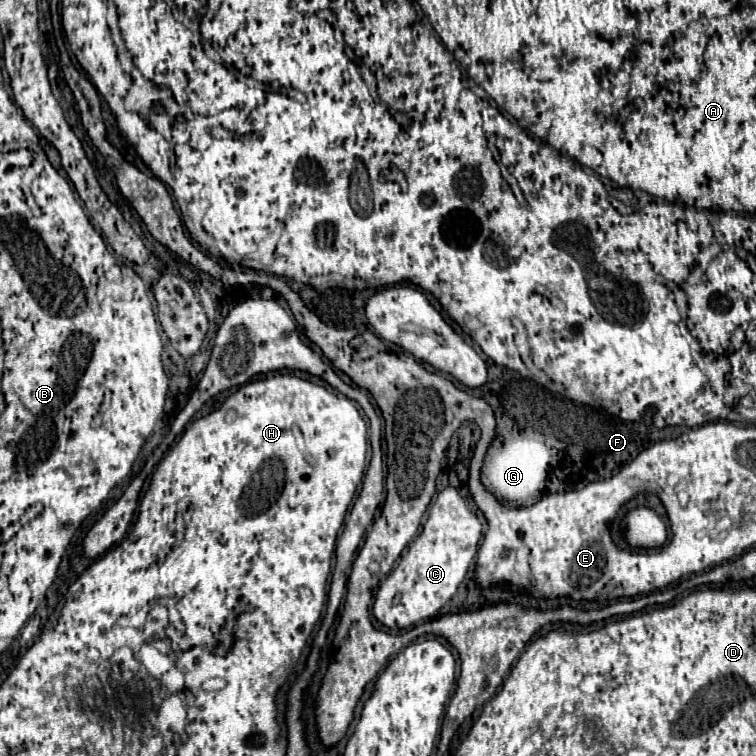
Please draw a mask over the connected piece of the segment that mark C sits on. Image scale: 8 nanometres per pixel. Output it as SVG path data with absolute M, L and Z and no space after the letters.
M453 486L439 492L421 534L401 556L395 570L380 583L373 616L393 630L396 627L408 629L435 616L465 580L467 570L477 556L481 536L483 524L477 514L469 510L465 498Z

